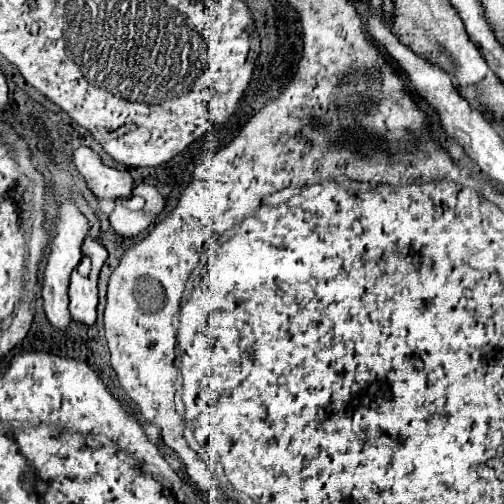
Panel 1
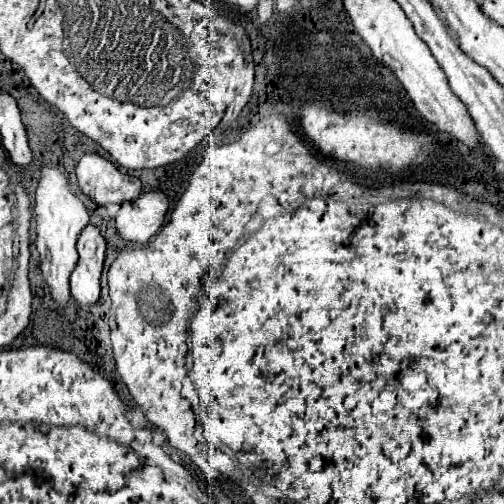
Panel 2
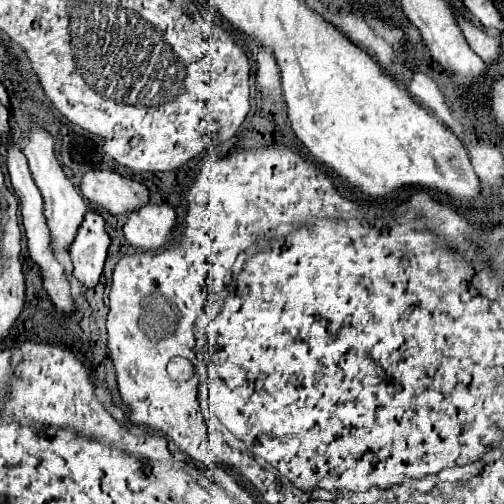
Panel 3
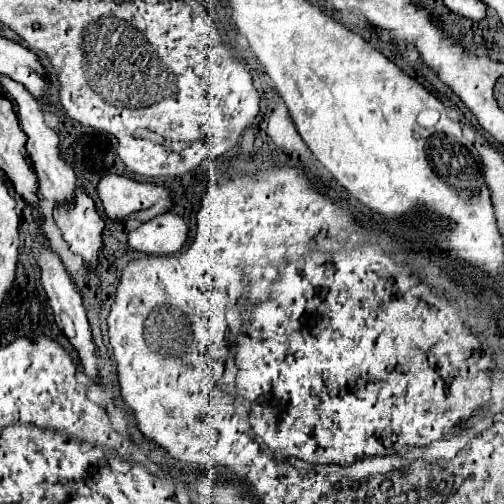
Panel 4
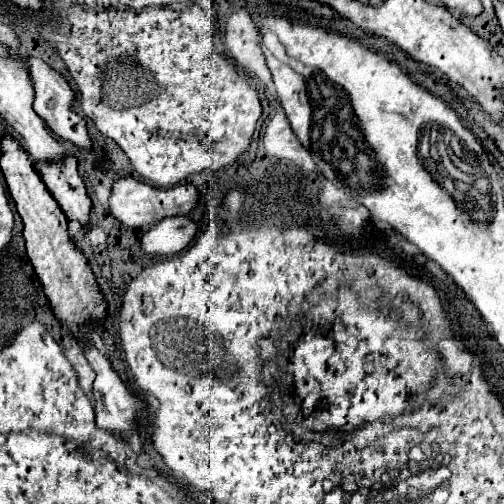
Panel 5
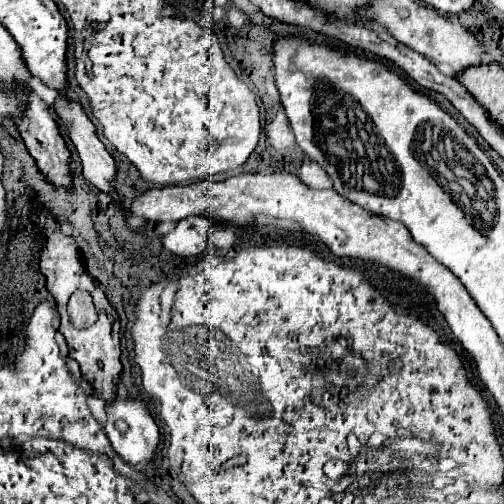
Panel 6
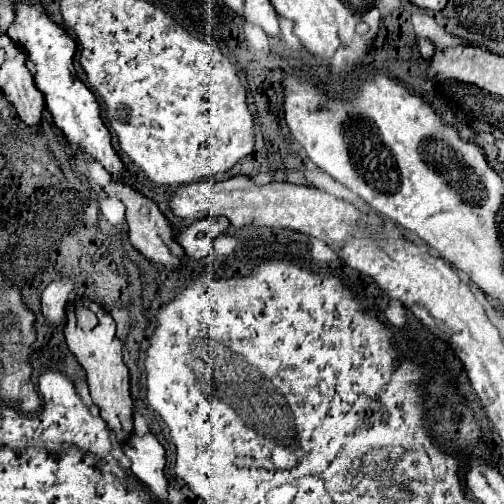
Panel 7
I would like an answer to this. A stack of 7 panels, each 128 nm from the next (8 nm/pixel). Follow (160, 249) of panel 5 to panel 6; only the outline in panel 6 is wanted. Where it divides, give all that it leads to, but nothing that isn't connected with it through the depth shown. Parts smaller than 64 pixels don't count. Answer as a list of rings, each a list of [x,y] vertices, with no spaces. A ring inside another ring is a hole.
[[[202,216],[184,218],[178,222],[178,226],[172,232],[162,236],[162,244],[180,258],[200,256],[206,250],[208,230],[210,230],[208,218]]]

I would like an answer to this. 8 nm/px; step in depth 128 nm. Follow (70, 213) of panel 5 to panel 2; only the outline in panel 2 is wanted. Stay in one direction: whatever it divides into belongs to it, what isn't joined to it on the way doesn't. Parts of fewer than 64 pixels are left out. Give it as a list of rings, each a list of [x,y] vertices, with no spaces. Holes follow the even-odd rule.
[[[92,224],[84,228],[78,238],[80,260],[70,276],[70,290],[78,304],[94,304],[100,296],[100,274],[106,252],[106,240]]]

